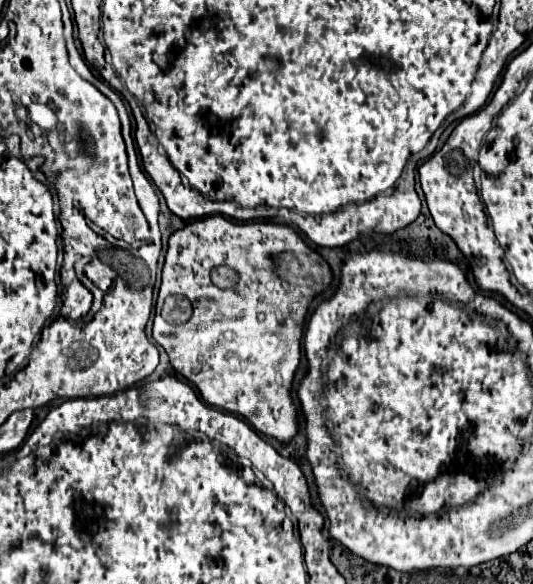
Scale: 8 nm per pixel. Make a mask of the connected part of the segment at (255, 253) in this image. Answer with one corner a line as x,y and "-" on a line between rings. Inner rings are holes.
211,215
189,223
187,227
175,231
169,237
156,301
157,309
154,308
152,337
167,351
175,371
179,371
187,381
191,381
199,389
205,403
241,415
254,429
269,437
289,441
297,433
297,415
295,405
291,401
291,381
301,361
299,345
305,325
305,313
317,291
305,287
303,295
303,287
281,281
273,271
271,255
263,251
263,239
259,243
259,239
253,239
253,235
267,235
265,223
235,223
219,215
-
215,265
229,265
237,269
239,283
231,295
227,291
217,289
211,283
209,273
-
175,293
181,293
189,297
189,301
193,301
193,317
177,327
167,325
159,317
159,307
163,299

